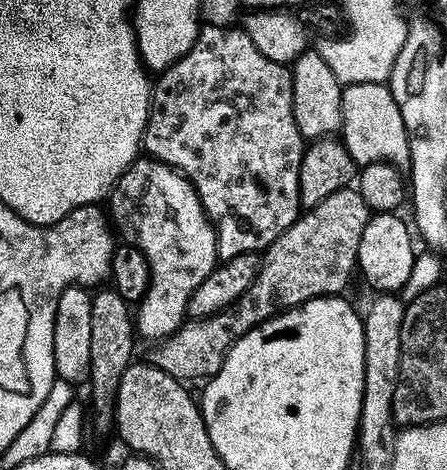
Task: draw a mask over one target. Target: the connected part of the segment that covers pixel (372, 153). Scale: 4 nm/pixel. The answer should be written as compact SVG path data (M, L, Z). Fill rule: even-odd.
M387 82L343 86L341 141L345 149L357 152L360 167L370 162L388 162L400 172L410 167L411 149L405 132L405 120L401 120L401 108L397 108L397 100L393 100L393 92Z

